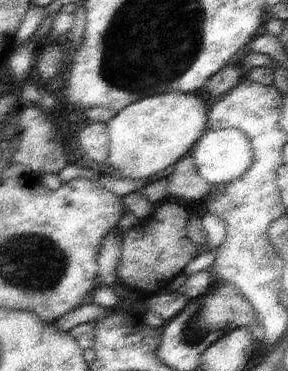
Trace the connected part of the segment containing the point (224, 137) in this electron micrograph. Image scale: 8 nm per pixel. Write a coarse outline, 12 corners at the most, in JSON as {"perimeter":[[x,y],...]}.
{"perimeter":[[240,128],[208,130],[190,152],[200,176],[228,184],[254,164]]}

